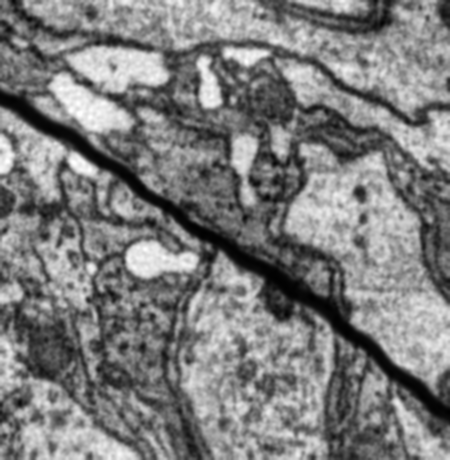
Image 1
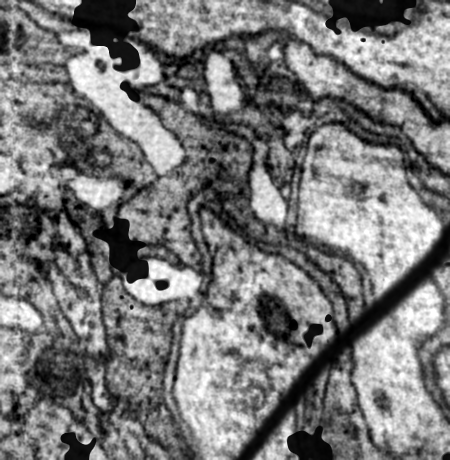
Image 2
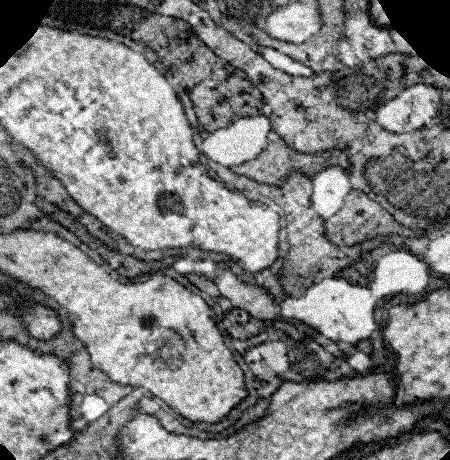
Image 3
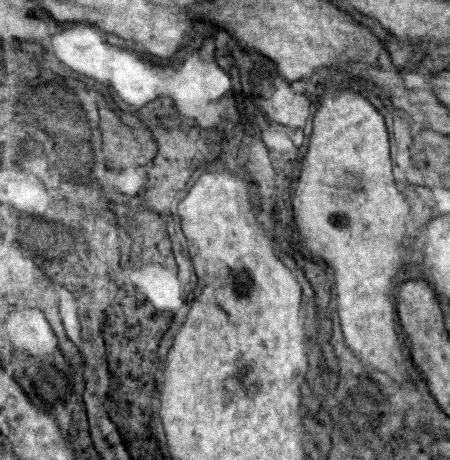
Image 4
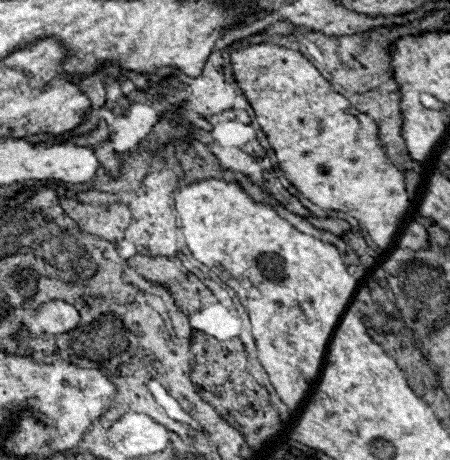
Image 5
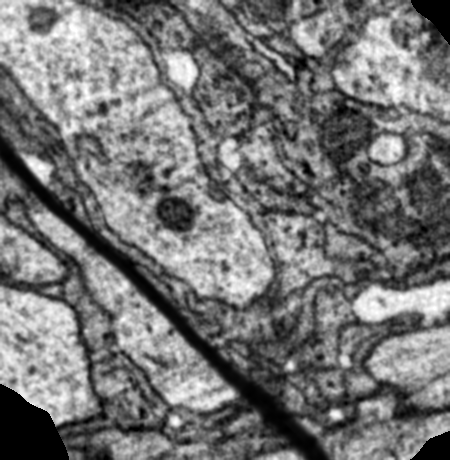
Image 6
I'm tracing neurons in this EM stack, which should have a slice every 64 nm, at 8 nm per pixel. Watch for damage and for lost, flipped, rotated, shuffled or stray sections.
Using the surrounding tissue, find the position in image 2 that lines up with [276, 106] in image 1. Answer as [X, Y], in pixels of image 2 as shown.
[291, 99]

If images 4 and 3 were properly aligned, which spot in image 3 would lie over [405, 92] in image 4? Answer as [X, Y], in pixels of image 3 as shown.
[197, 455]

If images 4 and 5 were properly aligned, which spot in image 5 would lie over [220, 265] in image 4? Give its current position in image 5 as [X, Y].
[247, 266]

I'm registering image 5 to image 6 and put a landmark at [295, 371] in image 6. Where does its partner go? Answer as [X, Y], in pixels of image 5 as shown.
[145, 107]

